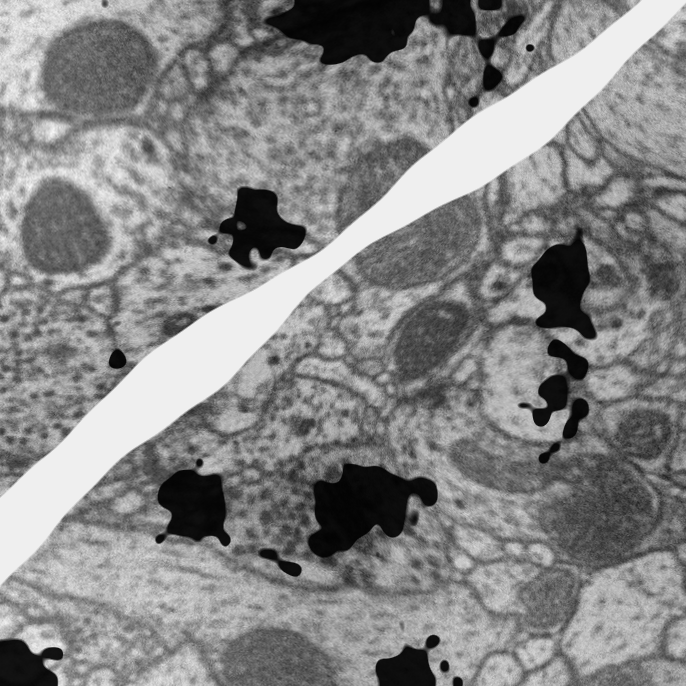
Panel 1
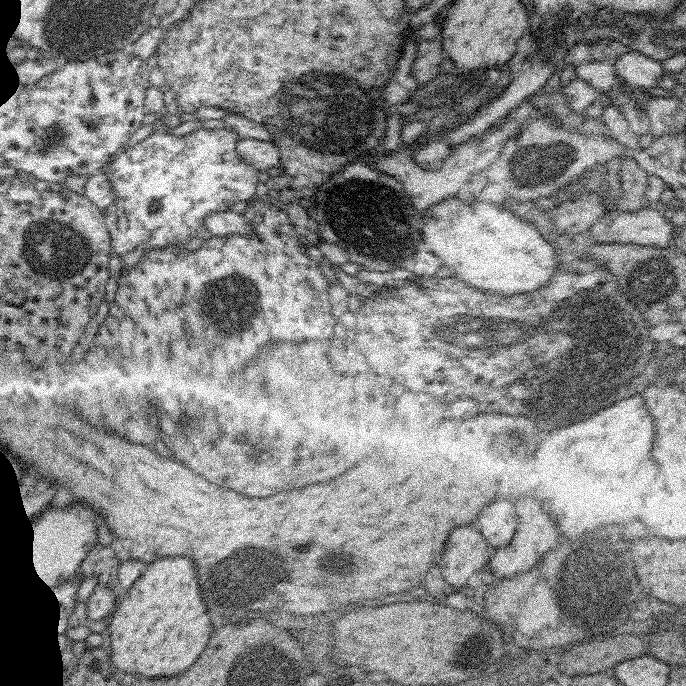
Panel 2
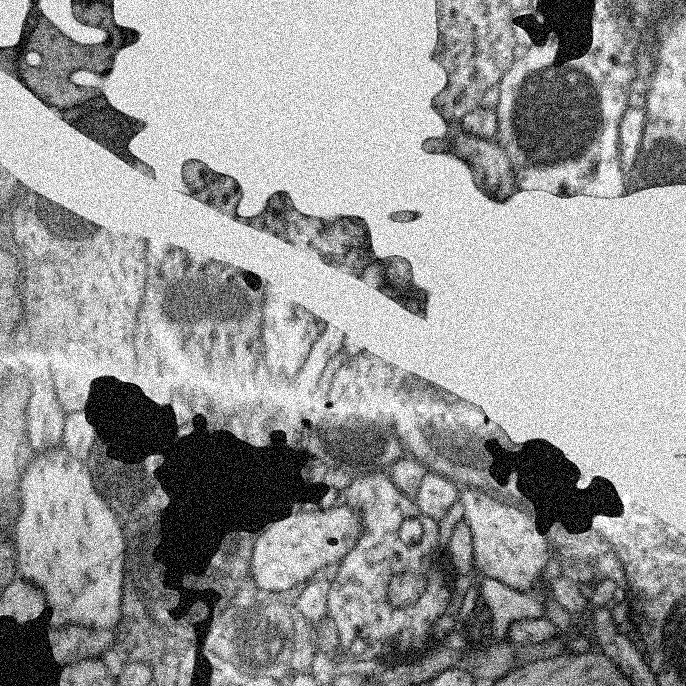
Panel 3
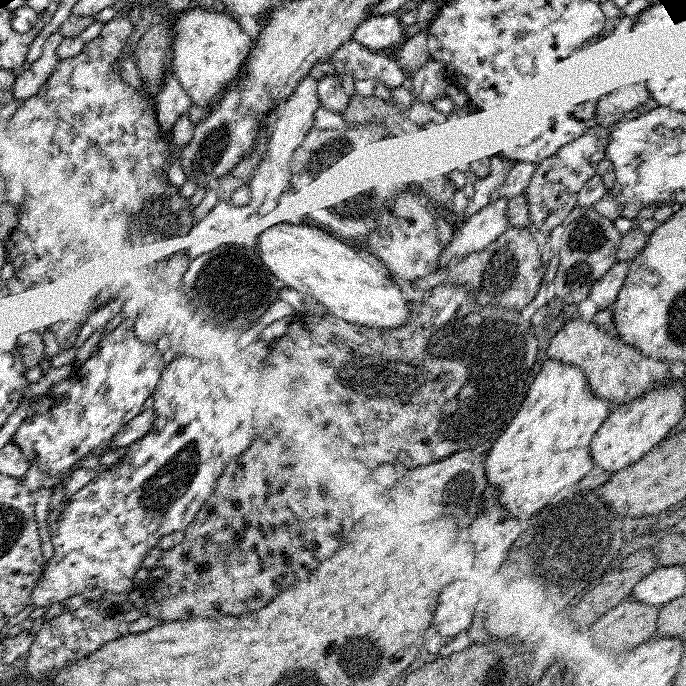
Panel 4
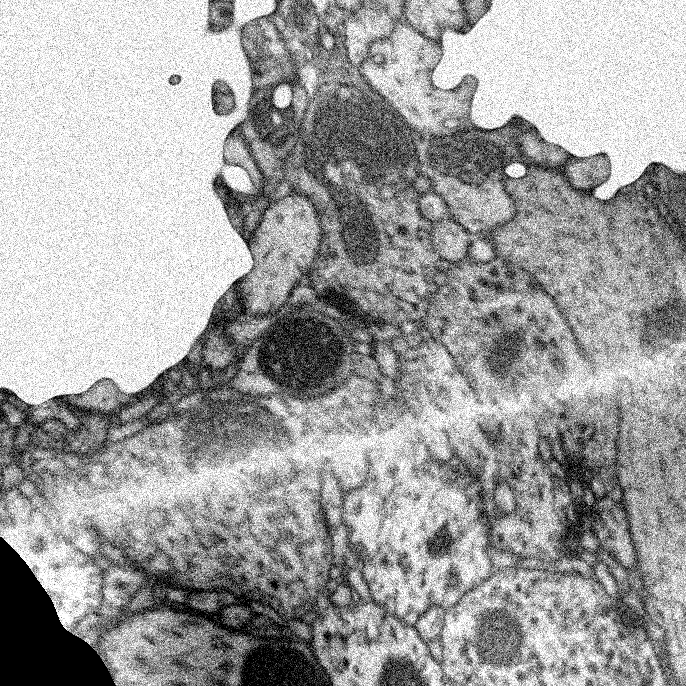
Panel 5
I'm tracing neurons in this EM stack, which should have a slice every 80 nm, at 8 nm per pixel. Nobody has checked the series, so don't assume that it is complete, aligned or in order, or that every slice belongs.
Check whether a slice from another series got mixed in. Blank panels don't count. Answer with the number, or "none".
none

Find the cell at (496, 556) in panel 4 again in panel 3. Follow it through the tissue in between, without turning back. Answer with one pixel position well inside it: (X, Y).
(44, 418)

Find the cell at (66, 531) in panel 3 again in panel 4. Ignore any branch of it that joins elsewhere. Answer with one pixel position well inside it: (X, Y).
(538, 455)

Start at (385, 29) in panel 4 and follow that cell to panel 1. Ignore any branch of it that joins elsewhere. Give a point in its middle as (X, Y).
(681, 207)

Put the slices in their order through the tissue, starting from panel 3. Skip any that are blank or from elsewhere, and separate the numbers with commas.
3, 1, 5, 2, 4

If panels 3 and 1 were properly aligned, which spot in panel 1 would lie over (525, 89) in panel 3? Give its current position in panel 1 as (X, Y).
(51, 268)

